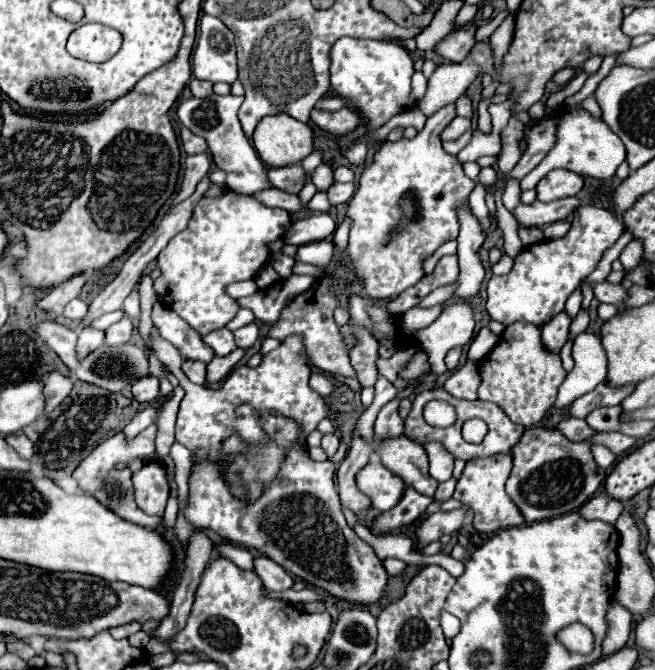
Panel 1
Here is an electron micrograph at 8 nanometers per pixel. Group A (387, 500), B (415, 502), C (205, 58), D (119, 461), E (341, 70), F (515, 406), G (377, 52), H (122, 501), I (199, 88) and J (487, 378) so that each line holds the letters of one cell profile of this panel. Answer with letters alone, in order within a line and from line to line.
A
B
C
D H
E G
F J
I

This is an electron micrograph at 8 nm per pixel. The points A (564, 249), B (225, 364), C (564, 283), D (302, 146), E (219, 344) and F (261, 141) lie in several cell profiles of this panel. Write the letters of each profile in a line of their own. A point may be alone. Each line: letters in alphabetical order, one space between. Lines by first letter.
A C
B
D F
E

